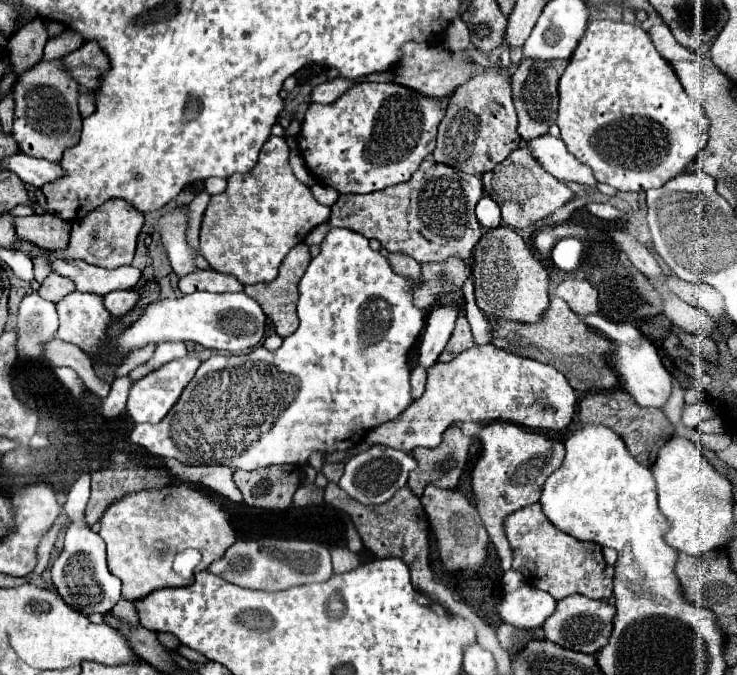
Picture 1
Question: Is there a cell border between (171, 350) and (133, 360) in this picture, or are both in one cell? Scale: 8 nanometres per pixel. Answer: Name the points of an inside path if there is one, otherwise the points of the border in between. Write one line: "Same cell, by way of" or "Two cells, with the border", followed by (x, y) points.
Two cells, with the border (129, 376), (134, 368), (145, 364), (152, 358), (156, 351), (156, 345)

